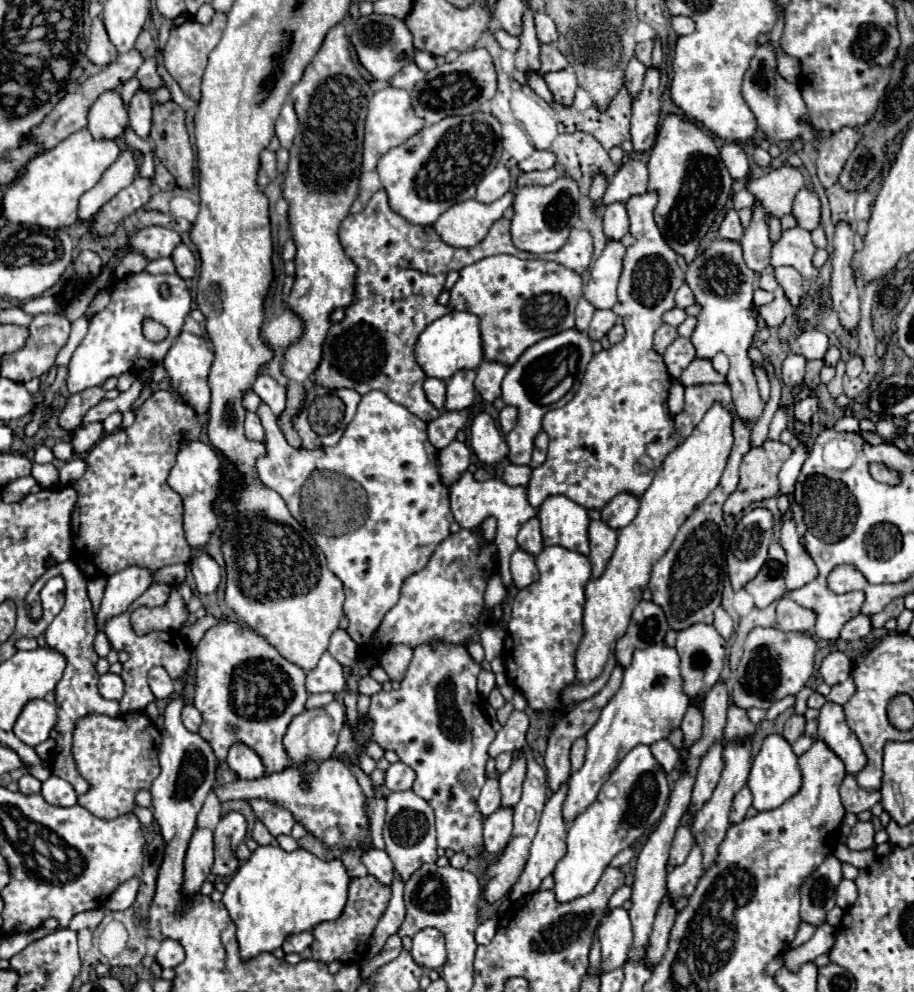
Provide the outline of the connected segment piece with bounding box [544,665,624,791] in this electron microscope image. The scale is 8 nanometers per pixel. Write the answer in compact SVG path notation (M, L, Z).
M616 665L614 671L612 671L612 675L610 675L610 679L608 679L608 683L604 685L604 689L602 689L600 693L596 693L596 695L590 697L590 699L584 699L584 701L576 703L568 713L564 713L564 715L556 721L556 727L554 727L554 731L552 731L550 739L548 739L548 749L546 749L546 755L544 755L544 765L546 765L546 773L548 773L548 785L550 785L552 791L556 791L556 789L560 787L560 783L570 777L570 773L572 773L572 771L570 771L570 759L568 759L570 747L572 747L572 743L574 743L578 737L584 737L584 735L588 733L588 729L598 721L602 707L612 699L612 695L616 693L616 689L620 689L622 671L624 671L624 669L622 669L620 665Z

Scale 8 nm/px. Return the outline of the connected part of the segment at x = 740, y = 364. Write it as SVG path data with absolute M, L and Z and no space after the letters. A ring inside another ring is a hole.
M716 239L706 251L702 251L686 271L686 283L696 295L696 301L702 305L702 313L698 315L698 325L692 333L692 345L696 349L696 357L712 359L716 353L726 353L730 359L730 375L728 385L732 389L736 415L752 427L754 421L764 411L764 401L758 393L756 377L752 371L752 361L748 357L748 347L758 329L756 325L756 309L752 307L754 279L758 275L750 271L744 263L742 249L736 241Z

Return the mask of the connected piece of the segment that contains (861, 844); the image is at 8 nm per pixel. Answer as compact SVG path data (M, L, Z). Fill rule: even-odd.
M858 821L852 829L846 845L852 851L864 851L864 849L872 847L874 845L874 827L872 827L872 823L870 821L866 821L866 823Z

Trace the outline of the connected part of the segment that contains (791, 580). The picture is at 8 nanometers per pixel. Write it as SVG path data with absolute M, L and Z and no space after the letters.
M788 519L782 523L780 545L788 557L788 565L786 565L788 567L788 571L786 571L788 591L804 587L806 583L810 583L816 577L818 569L816 569L812 557L808 555L808 551L804 549L804 545L800 543L800 535L796 533L794 519Z

